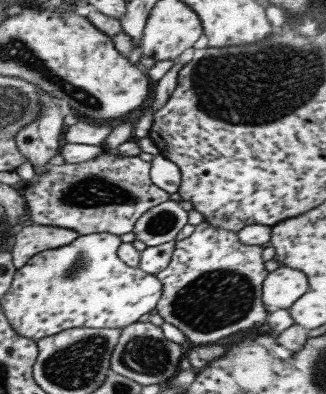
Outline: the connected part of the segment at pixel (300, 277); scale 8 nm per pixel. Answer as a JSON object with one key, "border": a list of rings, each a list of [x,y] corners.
{"border":[[[281,265],[267,273],[262,283],[260,301],[271,309],[287,310],[307,289],[307,277],[301,271]]]}

